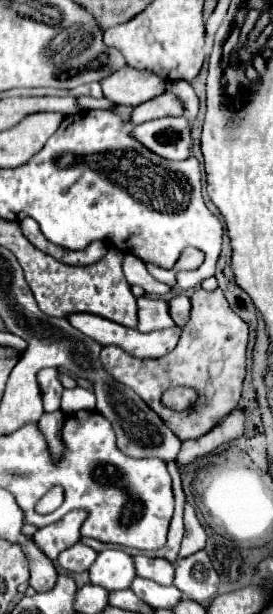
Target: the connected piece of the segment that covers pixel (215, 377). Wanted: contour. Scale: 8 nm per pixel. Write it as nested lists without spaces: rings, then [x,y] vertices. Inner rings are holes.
[[[197,289],[191,303],[191,319],[185,325],[177,347],[169,355],[159,359],[137,359],[113,345],[101,349],[101,363],[107,373],[131,387],[181,441],[199,439],[209,433],[229,411],[237,407],[247,373],[247,323],[229,309],[223,291]],[[177,385],[193,387],[199,393],[199,401],[189,411],[177,413],[161,405],[161,393]]]

